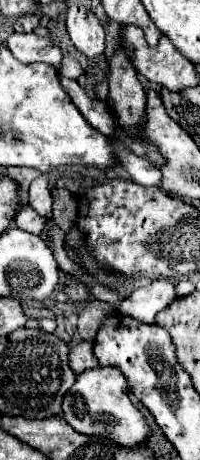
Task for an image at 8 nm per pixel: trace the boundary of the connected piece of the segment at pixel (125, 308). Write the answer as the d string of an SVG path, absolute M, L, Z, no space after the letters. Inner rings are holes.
M152 281L144 287L132 291L122 303L120 313L128 315L140 323L154 323L156 315L164 311L176 299L172 281Z

